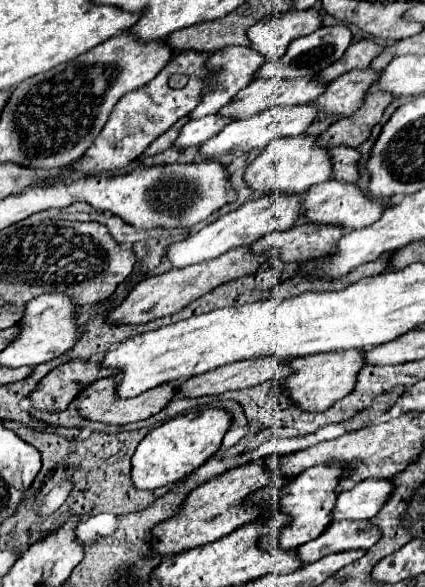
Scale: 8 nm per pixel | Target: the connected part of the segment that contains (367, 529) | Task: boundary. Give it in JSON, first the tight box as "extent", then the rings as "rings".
{"extent":[299,520,381,562],"rings":[[[337,520],[333,522],[319,538],[299,546],[299,556],[303,562],[317,562],[321,560],[323,556],[327,554],[335,554],[335,552],[345,552],[345,550],[357,550],[357,548],[363,548],[363,550],[369,550],[377,540],[381,538],[381,532],[379,528],[369,522],[369,520]]]}

